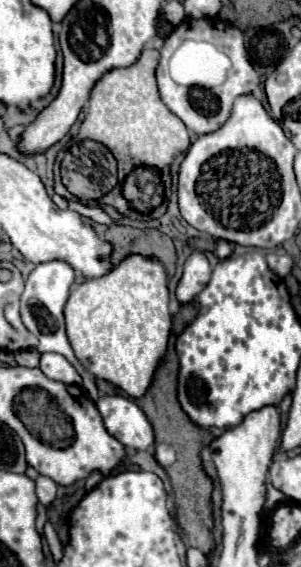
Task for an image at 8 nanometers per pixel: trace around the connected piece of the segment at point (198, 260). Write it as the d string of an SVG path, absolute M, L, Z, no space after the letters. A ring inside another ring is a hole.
M194 251L186 263L184 263L184 273L178 281L176 287L176 297L180 303L188 303L192 301L210 281L210 263L208 257L204 255L204 251Z

